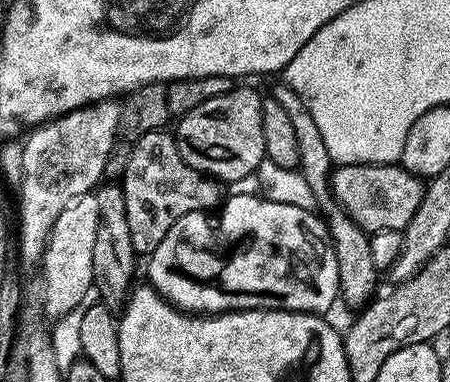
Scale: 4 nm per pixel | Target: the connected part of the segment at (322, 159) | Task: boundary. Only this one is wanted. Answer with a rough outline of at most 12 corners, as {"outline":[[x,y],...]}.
{"outline":[[269,91],[297,129],[298,171],[313,189],[337,257],[342,302],[362,309],[381,279],[371,235],[332,196],[333,161],[305,101]]}

